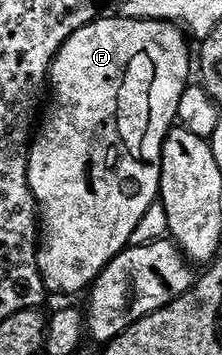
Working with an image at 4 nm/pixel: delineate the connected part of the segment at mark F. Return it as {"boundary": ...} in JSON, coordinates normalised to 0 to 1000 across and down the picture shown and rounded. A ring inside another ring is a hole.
{"boundary":[[[432,45],[401,68],[347,79],[275,124],[275,135],[230,172],[221,200],[221,265],[230,290],[212,299],[212,335],[171,346],[122,417],[122,504],[140,549],[158,555],[167,583],[167,701],[158,730],[194,803],[216,820],[252,817],[266,828],[320,828],[333,817],[387,808],[446,772],[468,744],[554,701],[590,679],[599,642],[617,642],[617,620],[635,620],[653,586],[703,566],[716,544],[716,487],[725,485],[725,417],[734,397],[775,355],[793,352],[797,282],[815,282],[815,259],[851,239],[842,206],[865,206],[869,163],[842,155],[851,107],[793,65],[766,56],[617,56],[613,51],[464,51]]]}

